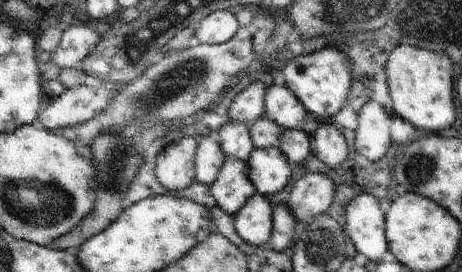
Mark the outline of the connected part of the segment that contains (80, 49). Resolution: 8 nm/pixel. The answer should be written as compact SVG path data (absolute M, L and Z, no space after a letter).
M73 22L69 23L69 26L64 28L57 50L52 53L53 58L50 63L56 64L62 70L66 67L78 66L87 54L91 54L95 44L99 44L101 36L100 29L95 25L78 26Z

